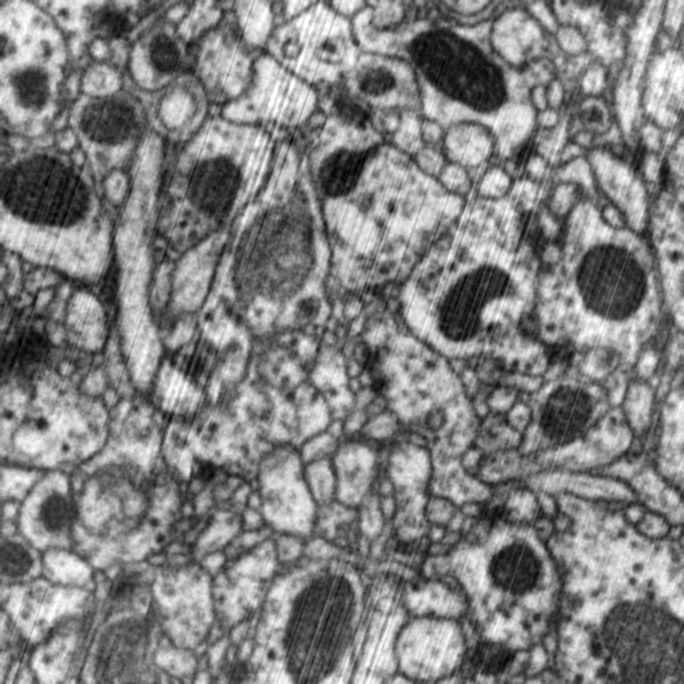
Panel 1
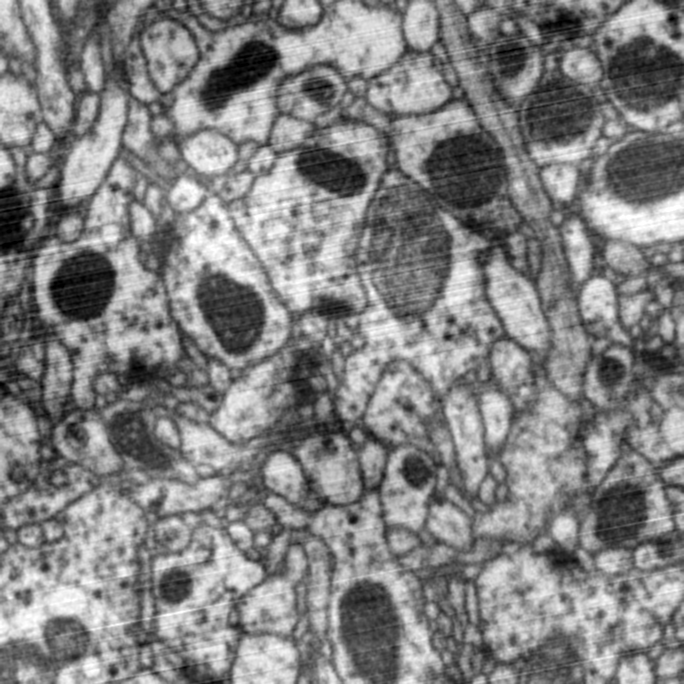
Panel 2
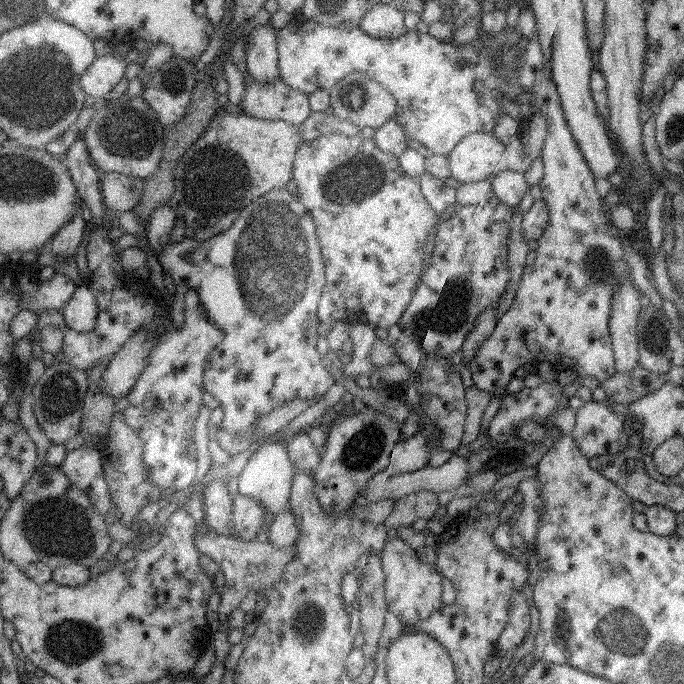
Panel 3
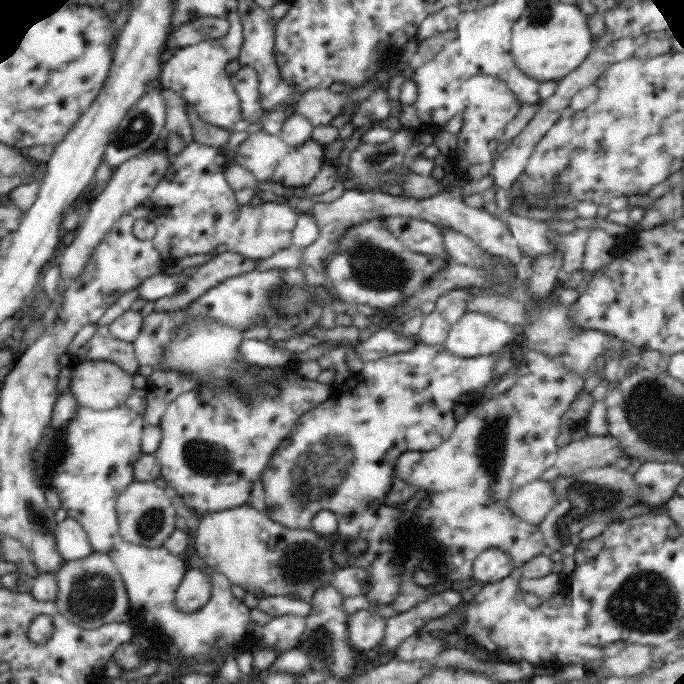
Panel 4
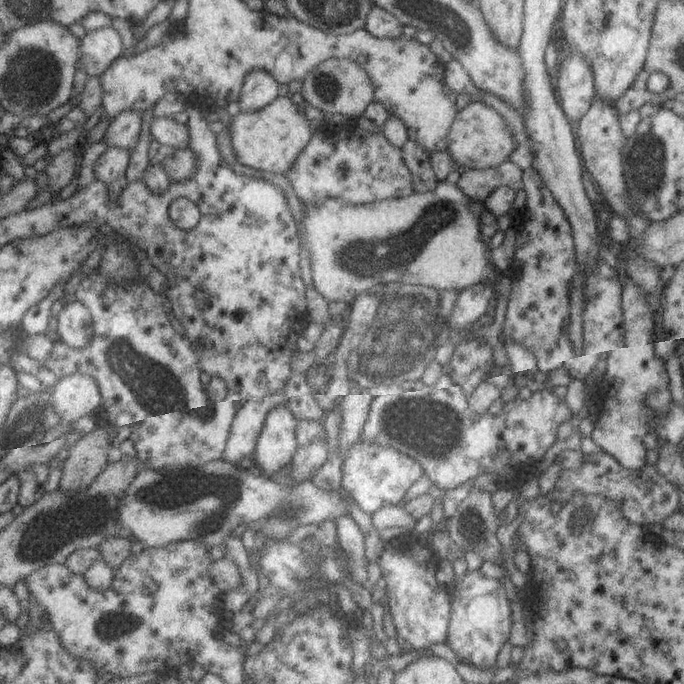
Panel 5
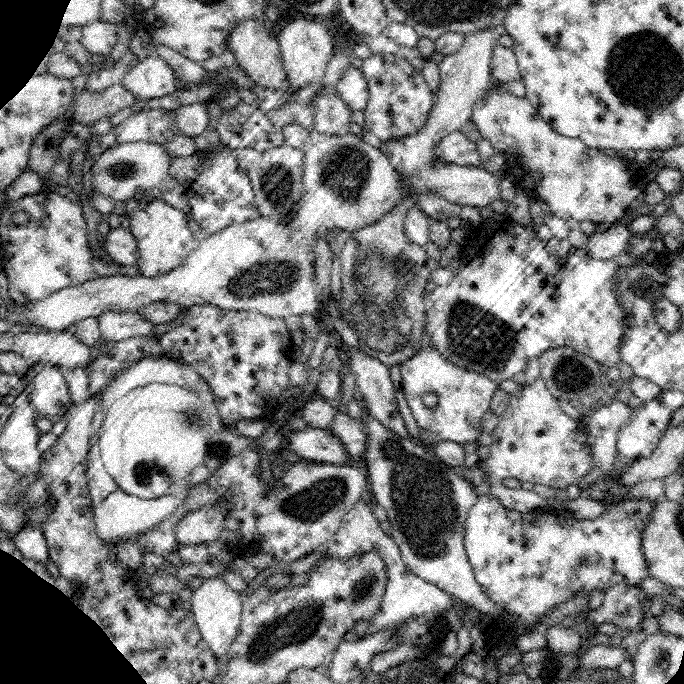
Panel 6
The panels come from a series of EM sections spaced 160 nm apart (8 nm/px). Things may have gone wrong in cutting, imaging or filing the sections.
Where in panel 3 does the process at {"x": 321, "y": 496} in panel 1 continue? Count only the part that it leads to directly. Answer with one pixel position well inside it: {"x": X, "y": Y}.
{"x": 305, "y": 459}

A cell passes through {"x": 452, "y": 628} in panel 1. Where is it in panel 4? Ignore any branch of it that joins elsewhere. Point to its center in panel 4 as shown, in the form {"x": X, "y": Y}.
{"x": 551, "y": 39}

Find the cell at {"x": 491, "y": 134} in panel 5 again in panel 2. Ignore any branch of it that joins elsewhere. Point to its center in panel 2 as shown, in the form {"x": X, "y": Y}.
{"x": 211, "y": 153}

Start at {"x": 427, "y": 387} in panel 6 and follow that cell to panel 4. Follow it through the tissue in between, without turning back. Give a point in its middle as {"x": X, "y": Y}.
{"x": 417, "y": 235}

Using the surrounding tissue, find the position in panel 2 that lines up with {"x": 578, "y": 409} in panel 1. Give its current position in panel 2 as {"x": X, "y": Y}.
{"x": 110, "y": 421}

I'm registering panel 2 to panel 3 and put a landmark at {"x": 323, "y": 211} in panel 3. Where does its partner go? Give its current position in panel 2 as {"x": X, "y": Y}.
{"x": 356, "y": 199}

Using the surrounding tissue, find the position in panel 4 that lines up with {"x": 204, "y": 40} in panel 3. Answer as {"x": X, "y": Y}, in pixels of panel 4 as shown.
{"x": 204, "y": 665}

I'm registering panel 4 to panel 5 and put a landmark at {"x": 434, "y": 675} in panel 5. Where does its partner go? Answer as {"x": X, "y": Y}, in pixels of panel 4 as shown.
{"x": 532, "y": 46}

